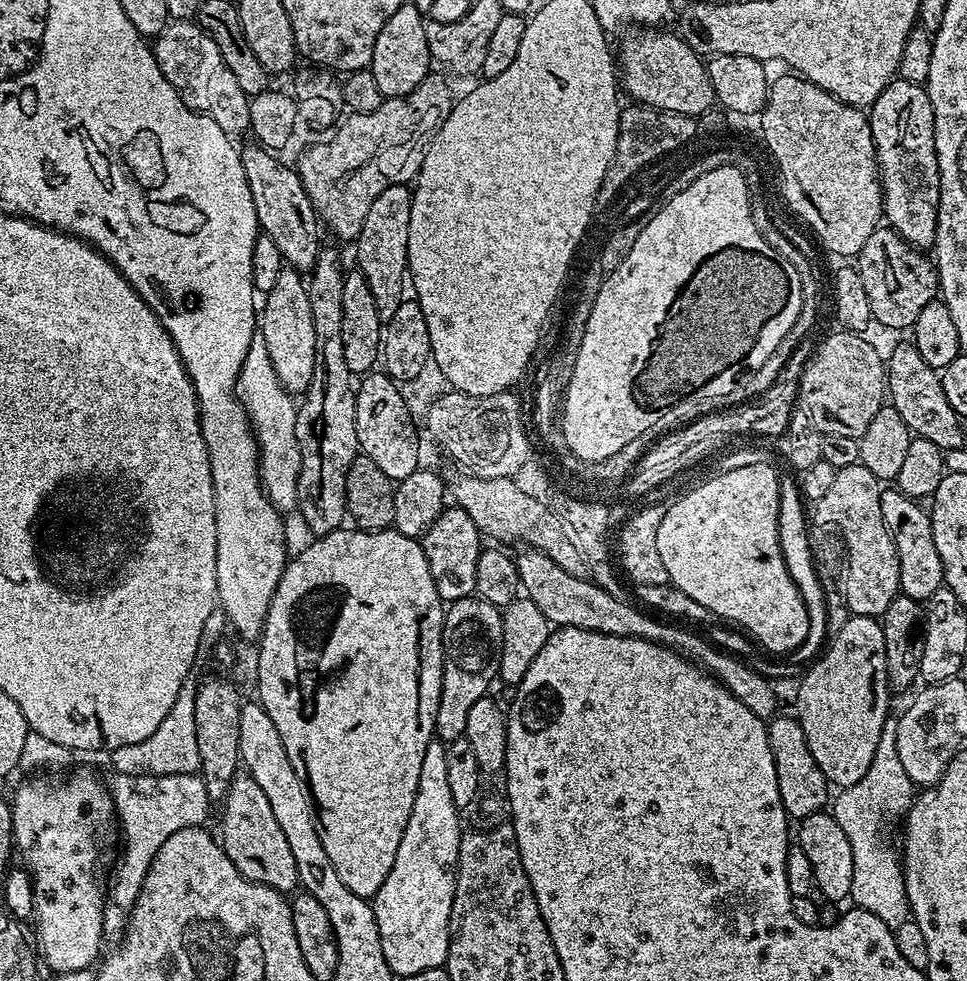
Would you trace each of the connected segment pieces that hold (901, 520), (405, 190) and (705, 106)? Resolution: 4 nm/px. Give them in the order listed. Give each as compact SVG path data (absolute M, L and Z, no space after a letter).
M888 486L880 493L882 518L892 535L898 554L898 574L901 593L921 602L927 602L934 590L945 587L942 558L938 558L938 546L934 546L934 530L931 515L923 503L911 500L899 488Z
M408 184L386 186L386 190L382 190L382 194L374 198L370 211L366 214L366 222L362 222L362 230L354 241L355 267L370 285L370 294L374 294L374 302L378 306L378 318L382 322L394 318L398 306L406 298L411 205L412 188Z
M636 30L633 36L628 36L624 40L624 45L618 48L618 72L622 77L622 88L625 93L633 96L633 101L650 108L657 108L662 111L677 112L693 116L703 117L709 109L717 103L714 94L714 86L710 86L710 78L705 61L701 53L696 52L687 44L683 36L675 31L668 30Z

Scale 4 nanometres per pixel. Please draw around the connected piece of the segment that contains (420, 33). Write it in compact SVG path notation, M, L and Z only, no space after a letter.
M406 2L382 26L378 38L374 42L374 54L370 70L378 81L378 90L382 90L385 98L405 96L410 94L430 74L428 67L433 67L434 61L428 43L426 42L426 30L424 22L426 16L415 3Z

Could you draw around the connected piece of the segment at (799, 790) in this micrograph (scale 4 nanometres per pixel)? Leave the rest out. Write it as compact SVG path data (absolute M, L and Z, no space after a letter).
M777 714L767 721L767 725L770 754L774 754L774 770L778 774L778 794L789 817L799 822L810 814L825 811L830 800L830 792L828 796L830 785L822 770L818 770L818 762L814 762L814 754L810 754L810 746L806 746L806 734L799 720L792 714L788 716Z

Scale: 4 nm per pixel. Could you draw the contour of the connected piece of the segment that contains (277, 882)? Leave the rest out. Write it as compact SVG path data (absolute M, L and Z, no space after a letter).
M245 772L237 773L222 801L222 822L220 824L221 848L234 862L235 868L250 881L268 885L285 894L297 889L297 866L294 854L287 845L286 834L278 825L278 818L267 801L266 794L258 787L258 782Z

